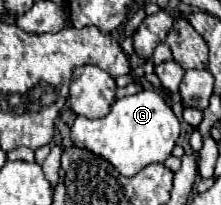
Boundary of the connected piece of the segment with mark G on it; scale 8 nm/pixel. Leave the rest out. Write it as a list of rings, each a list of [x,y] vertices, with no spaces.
[[[141,89],[135,95],[117,99],[105,117],[77,117],[71,127],[71,137],[77,147],[85,145],[89,151],[115,165],[115,169],[125,177],[137,175],[151,163],[163,163],[171,155],[179,133],[181,123],[167,103],[165,95],[157,89]]]

